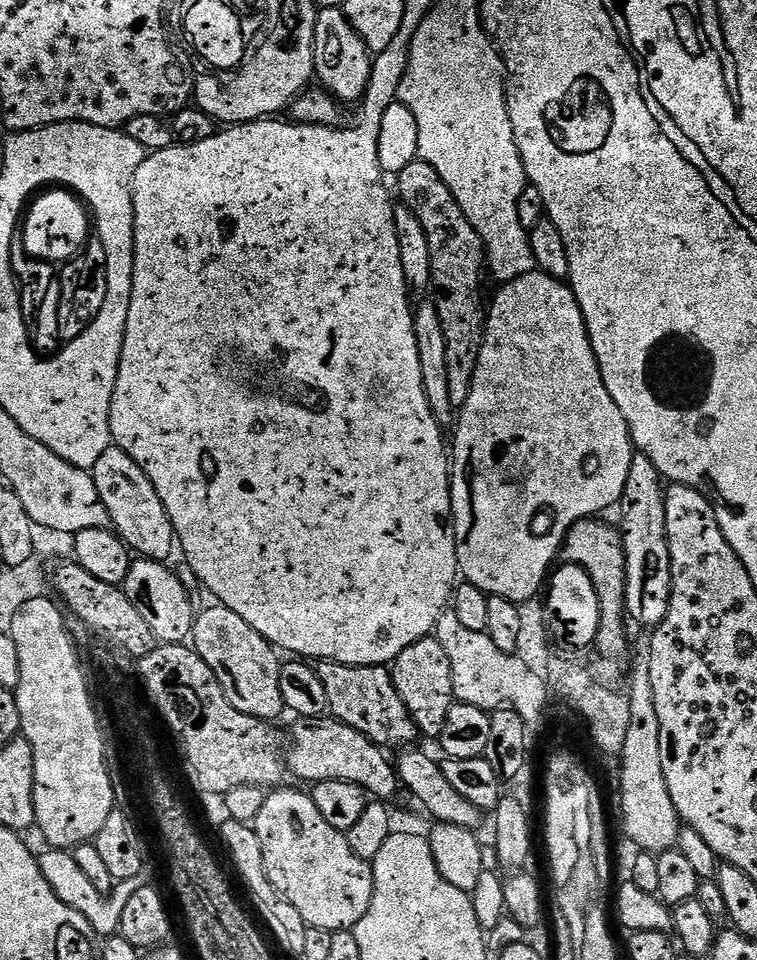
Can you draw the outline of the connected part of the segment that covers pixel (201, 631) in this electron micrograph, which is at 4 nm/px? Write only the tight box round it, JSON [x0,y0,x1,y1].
[191,606,286,722]

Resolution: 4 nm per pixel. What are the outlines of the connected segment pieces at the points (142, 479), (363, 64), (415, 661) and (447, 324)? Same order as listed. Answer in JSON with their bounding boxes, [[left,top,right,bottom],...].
[[90,446,178,561],[314,8,373,101],[390,638,454,738],[394,158,486,406]]

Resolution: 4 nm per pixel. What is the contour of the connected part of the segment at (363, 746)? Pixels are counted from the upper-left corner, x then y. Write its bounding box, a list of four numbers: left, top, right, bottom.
[286,718,398,802]

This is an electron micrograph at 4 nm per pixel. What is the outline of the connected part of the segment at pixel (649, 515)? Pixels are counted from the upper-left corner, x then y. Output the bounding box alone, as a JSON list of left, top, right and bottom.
[618,454,672,630]

